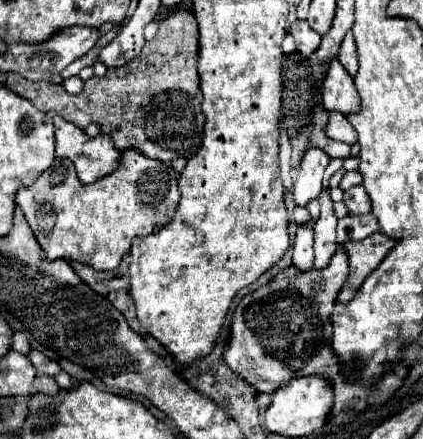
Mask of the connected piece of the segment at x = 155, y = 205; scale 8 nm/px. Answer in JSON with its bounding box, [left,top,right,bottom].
[16,150,180,270]

